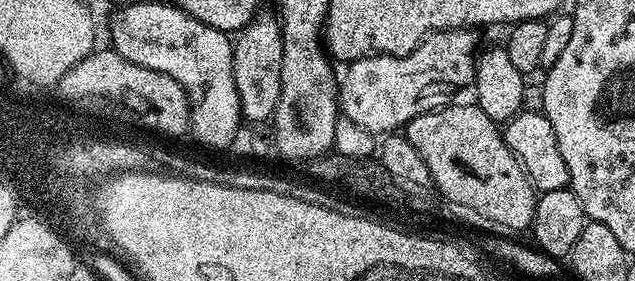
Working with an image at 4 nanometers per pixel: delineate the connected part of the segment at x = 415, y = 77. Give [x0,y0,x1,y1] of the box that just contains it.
[339,28,479,136]

